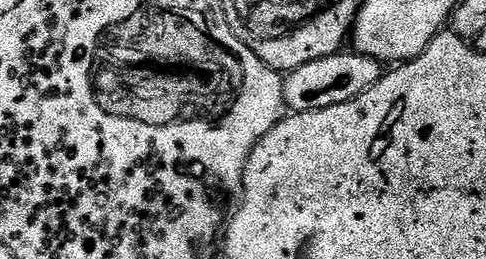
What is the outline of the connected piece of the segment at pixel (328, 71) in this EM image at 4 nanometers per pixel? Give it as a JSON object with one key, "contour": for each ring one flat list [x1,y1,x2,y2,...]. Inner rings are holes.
{"contour":[[340,52,321,60,309,60,309,64,301,64,301,68,290,71,283,79,286,109,300,114,313,112,317,108,333,108,333,104,345,104,361,96,361,92,373,88,373,84,377,84,384,73,384,63,354,52]]}

